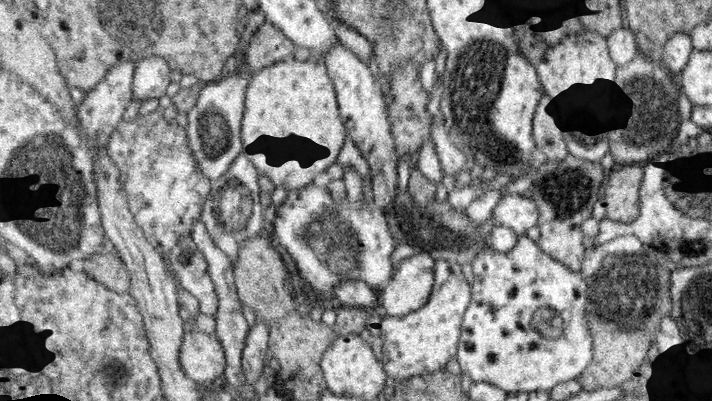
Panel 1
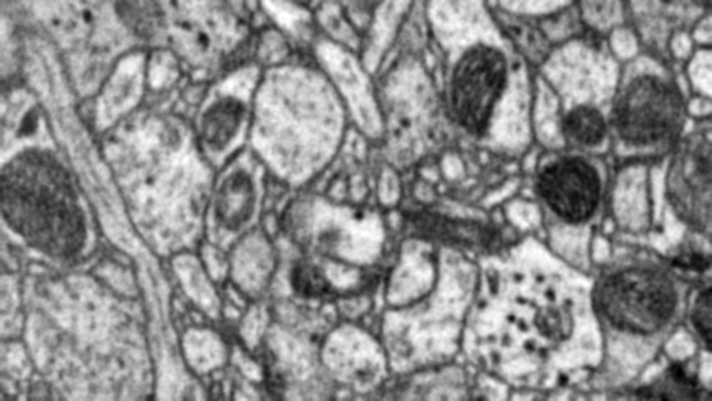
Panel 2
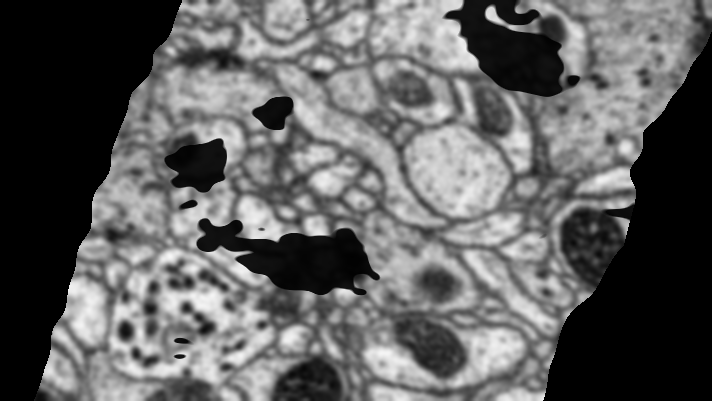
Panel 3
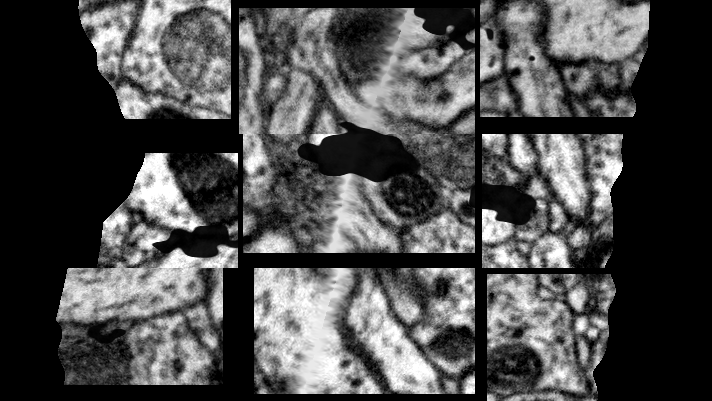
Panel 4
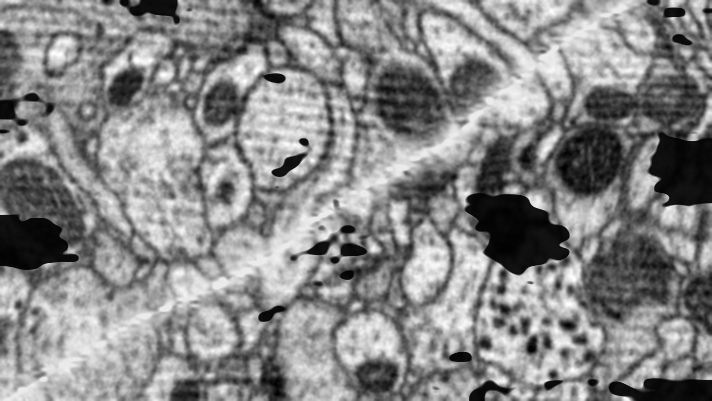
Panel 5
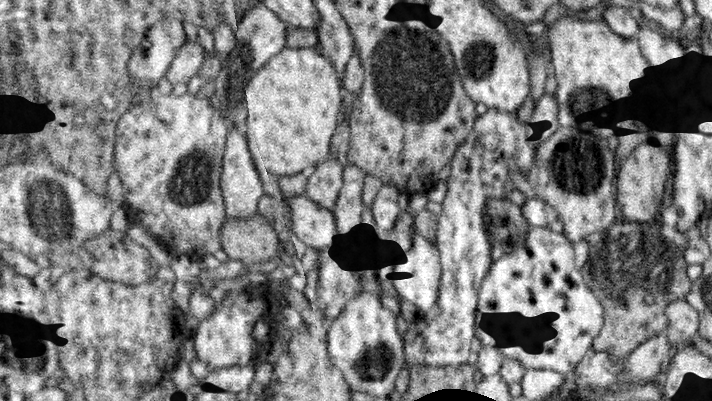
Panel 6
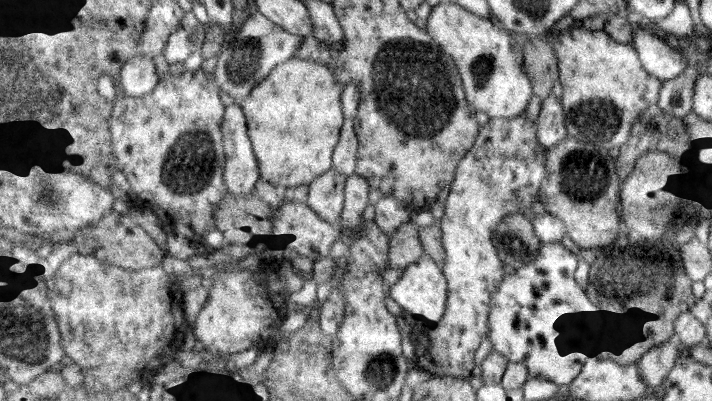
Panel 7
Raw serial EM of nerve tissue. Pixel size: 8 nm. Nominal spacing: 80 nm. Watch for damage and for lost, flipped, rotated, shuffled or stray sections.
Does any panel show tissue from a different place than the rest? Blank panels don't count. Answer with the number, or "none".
4

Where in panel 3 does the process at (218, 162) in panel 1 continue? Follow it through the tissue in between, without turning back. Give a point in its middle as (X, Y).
(498, 118)

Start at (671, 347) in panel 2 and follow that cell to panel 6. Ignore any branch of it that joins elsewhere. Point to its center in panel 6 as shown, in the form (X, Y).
(685, 321)

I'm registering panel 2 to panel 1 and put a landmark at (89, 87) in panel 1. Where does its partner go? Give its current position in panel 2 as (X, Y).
(93, 88)

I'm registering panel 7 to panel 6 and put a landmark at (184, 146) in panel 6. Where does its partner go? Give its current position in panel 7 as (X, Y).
(182, 134)

